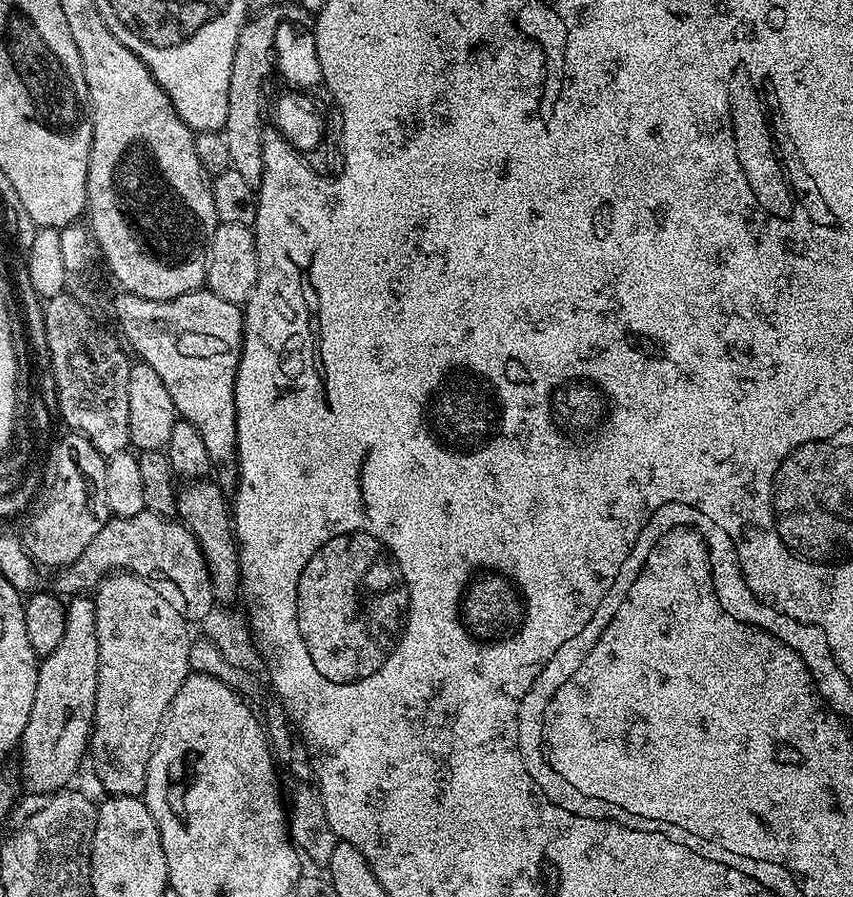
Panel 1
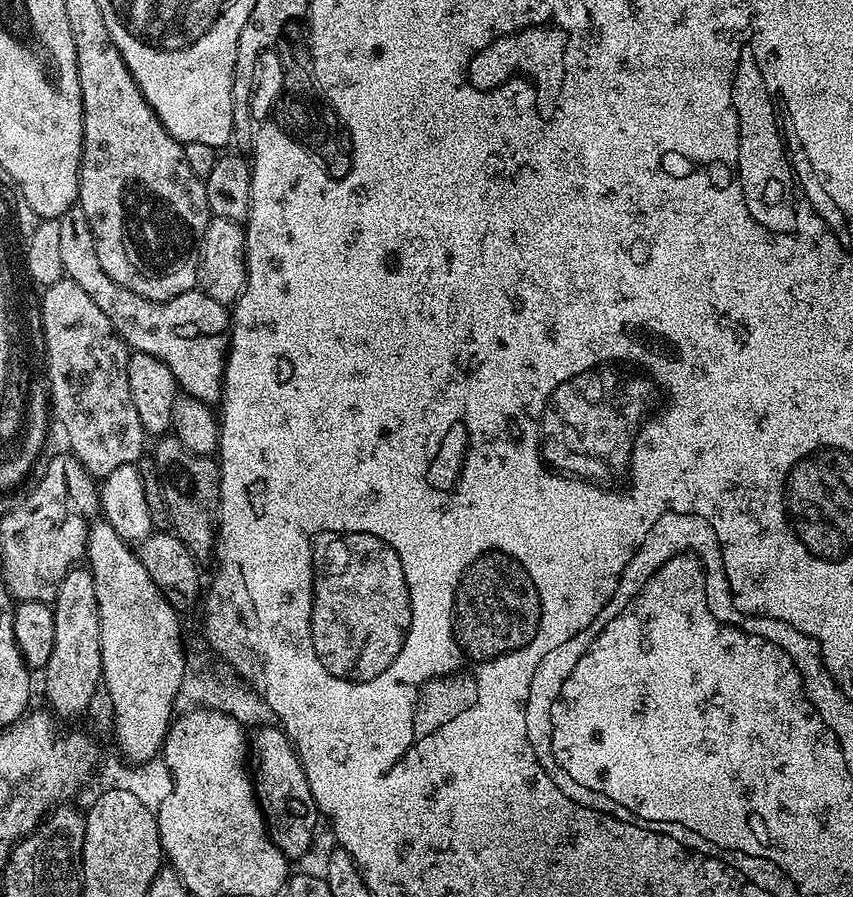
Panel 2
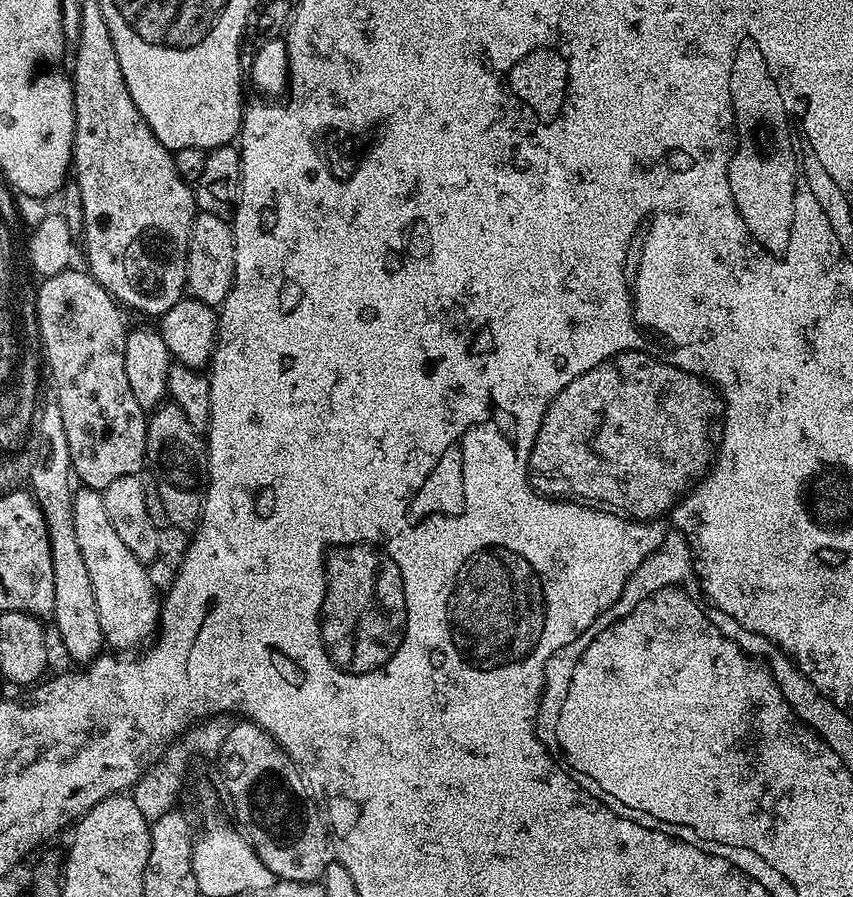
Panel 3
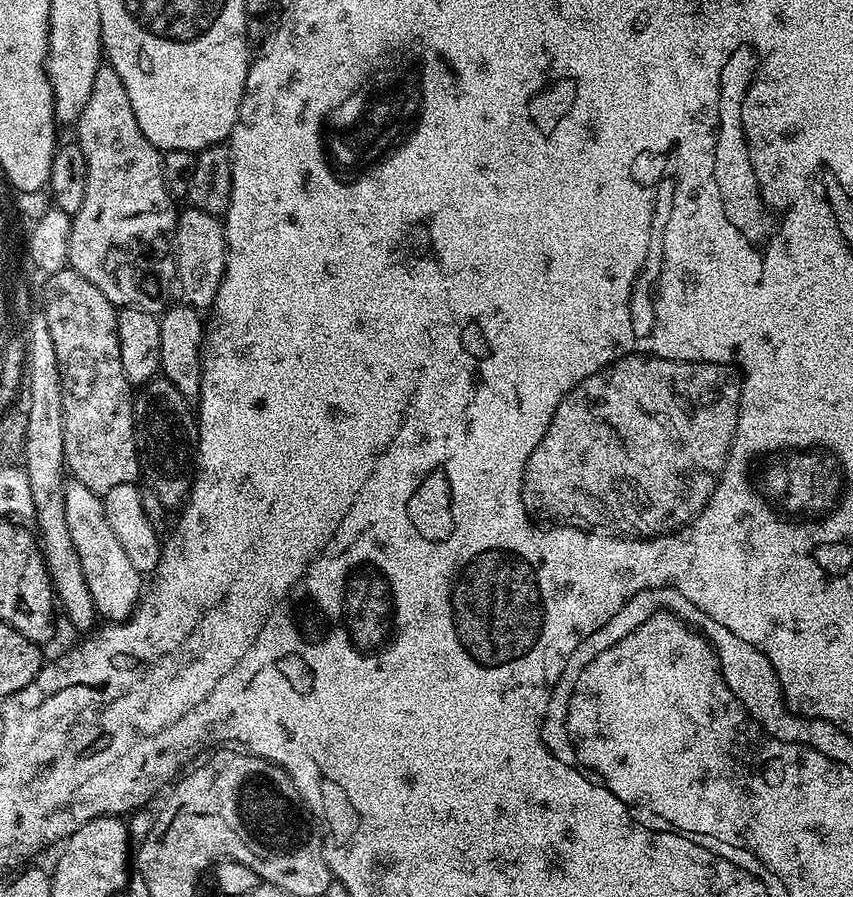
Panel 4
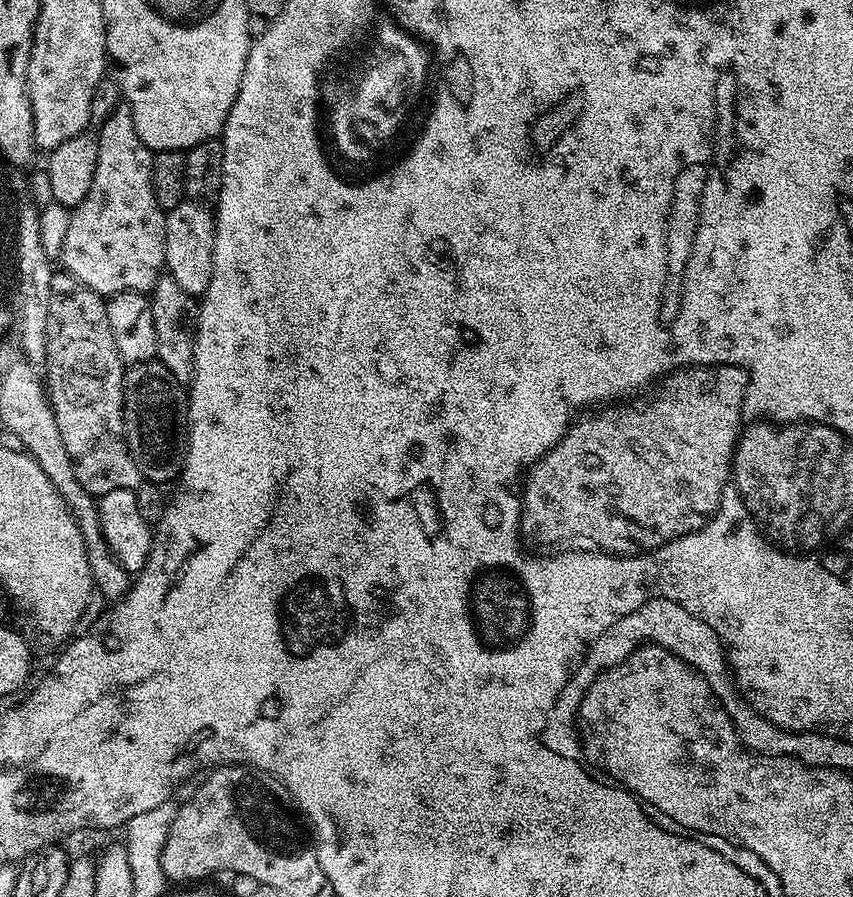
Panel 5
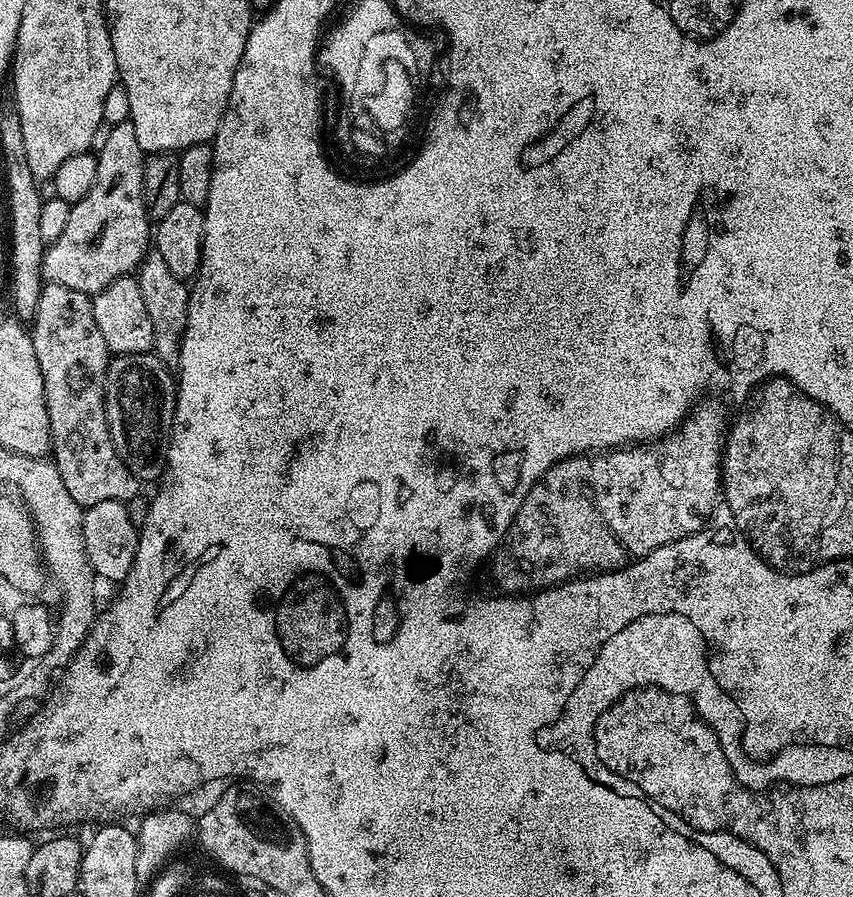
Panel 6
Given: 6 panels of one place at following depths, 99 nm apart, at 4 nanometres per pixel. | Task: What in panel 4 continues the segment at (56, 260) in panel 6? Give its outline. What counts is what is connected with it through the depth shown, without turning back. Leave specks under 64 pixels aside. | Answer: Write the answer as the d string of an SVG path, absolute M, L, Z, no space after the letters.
M102 66L94 74L94 84L90 90L90 96L82 110L82 114L76 119L74 131L76 131L77 136L75 139L78 141L82 154L85 155L86 174L88 177L86 178L86 190L82 198L82 206L77 210L76 215L72 217L67 267L73 268L78 274L82 274L82 278L86 278L86 282L94 282L94 286L98 286L98 290L102 290L102 294L106 294L106 298L111 304L115 304L120 308L141 308L147 312L159 314L170 304L168 288L164 285L167 280L170 280L170 276L169 273L168 276L164 273L164 263L167 260L169 263L170 257L174 252L174 237L178 219L177 201L166 190L164 185L162 162L160 161L161 149L155 148L142 134L142 126L138 126L138 118L134 118L134 106L130 106L130 94L126 94L126 86L122 86L122 78L118 78L118 74L110 66Z

